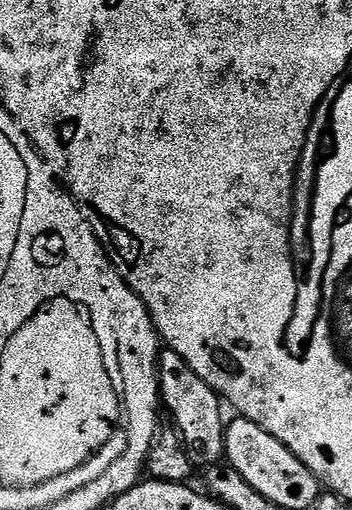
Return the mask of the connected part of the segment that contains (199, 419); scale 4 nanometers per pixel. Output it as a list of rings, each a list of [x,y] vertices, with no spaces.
[[[164,348],[159,354],[159,396],[165,409],[171,412],[174,428],[179,430],[180,437],[186,443],[196,466],[215,467],[224,460],[227,451],[227,435],[225,420],[223,421],[224,402],[218,393],[205,383],[169,348]]]

